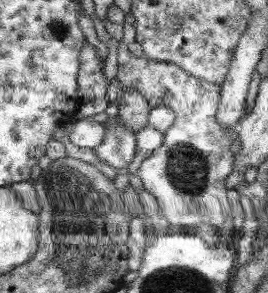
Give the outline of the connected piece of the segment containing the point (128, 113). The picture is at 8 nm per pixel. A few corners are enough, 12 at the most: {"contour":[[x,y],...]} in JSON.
{"contour":[[127,89],[118,115],[125,129],[137,133],[148,125],[149,99]]}

